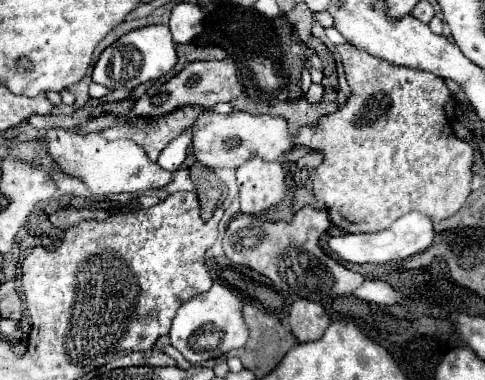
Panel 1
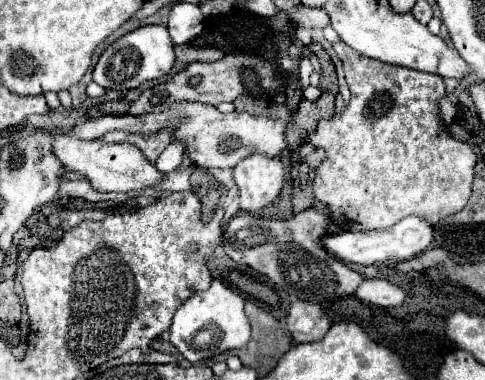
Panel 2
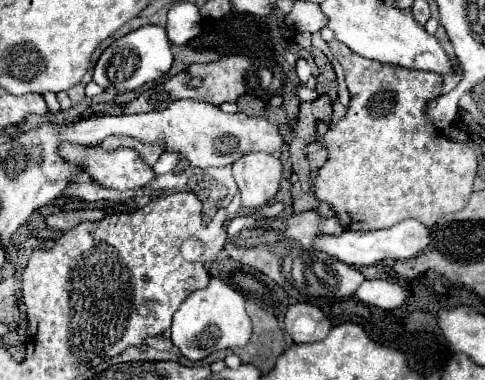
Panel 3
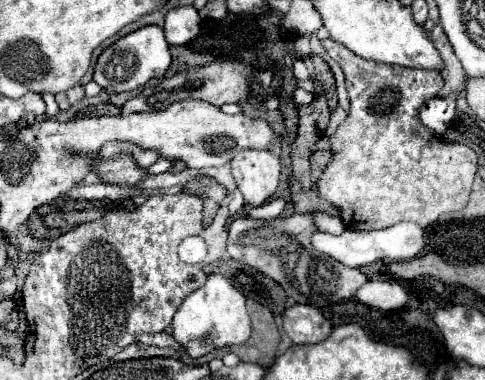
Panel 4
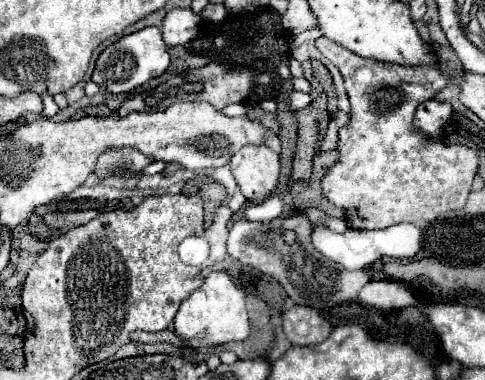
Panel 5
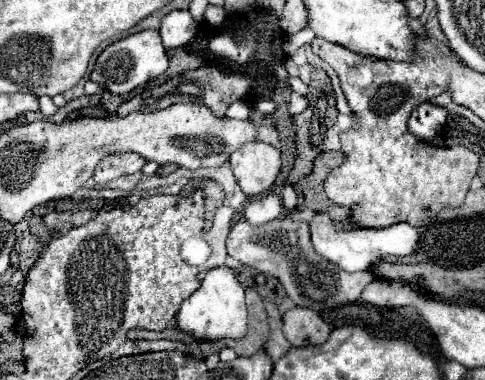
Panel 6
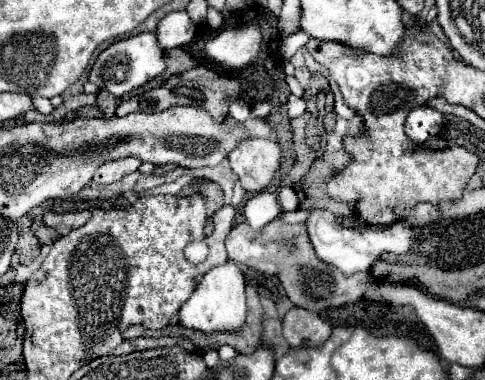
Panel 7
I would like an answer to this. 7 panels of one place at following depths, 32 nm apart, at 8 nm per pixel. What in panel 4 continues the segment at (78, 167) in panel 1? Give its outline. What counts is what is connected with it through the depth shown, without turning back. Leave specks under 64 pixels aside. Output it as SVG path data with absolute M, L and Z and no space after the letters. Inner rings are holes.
M118 156L116 160L106 162L100 162L100 158L96 158L96 166L92 172L96 172L102 182L112 182L118 186L136 186L146 178L146 170L132 164L130 156Z

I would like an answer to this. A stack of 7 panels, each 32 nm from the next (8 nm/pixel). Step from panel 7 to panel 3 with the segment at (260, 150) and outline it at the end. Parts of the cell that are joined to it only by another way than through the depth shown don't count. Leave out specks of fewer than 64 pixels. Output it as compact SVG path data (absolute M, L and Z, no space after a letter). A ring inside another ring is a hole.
M248 152L232 164L232 174L242 194L242 206L256 210L274 200L282 178L282 164L274 154Z

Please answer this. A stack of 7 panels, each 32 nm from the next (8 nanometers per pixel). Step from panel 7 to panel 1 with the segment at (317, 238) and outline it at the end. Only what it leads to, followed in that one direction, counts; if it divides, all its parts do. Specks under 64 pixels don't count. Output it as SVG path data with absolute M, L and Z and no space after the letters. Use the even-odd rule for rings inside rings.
M412 212L396 220L388 230L368 234L342 234L328 240L328 248L342 260L352 264L384 264L392 260L406 260L424 252L432 244L432 222L420 212Z

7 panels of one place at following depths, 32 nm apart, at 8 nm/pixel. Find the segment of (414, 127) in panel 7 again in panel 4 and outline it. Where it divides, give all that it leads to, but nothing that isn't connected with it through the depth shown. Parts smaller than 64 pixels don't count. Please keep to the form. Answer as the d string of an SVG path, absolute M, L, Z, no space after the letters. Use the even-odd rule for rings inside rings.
M454 96L448 98L432 98L424 102L424 106L418 112L418 120L422 126L426 126L434 136L442 136L454 118Z

